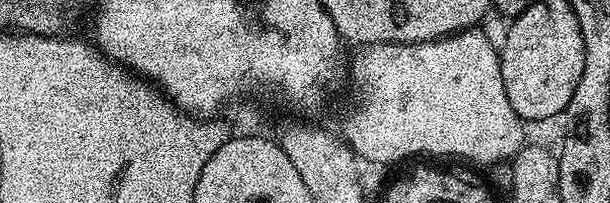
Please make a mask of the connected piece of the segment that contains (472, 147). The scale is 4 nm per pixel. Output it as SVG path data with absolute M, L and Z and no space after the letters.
M473 28L470 30L462 30L458 34L451 34L448 38L439 38L433 42L391 42L390 44L374 44L373 46L361 46L355 51L356 55L351 55L350 58L350 77L352 76L352 86L356 89L356 110L352 110L344 118L344 131L342 137L354 153L357 159L368 162L400 162L403 158L412 158L415 154L449 154L452 158L469 158L472 162L486 162L485 164L493 164L495 162L502 162L505 160L512 160L519 153L521 147L525 145L524 129L525 123L514 112L514 108L510 108L510 100L506 97L506 84L502 84L502 72L500 71L500 56L498 53L497 43L492 43L486 35L483 34L483 29Z

